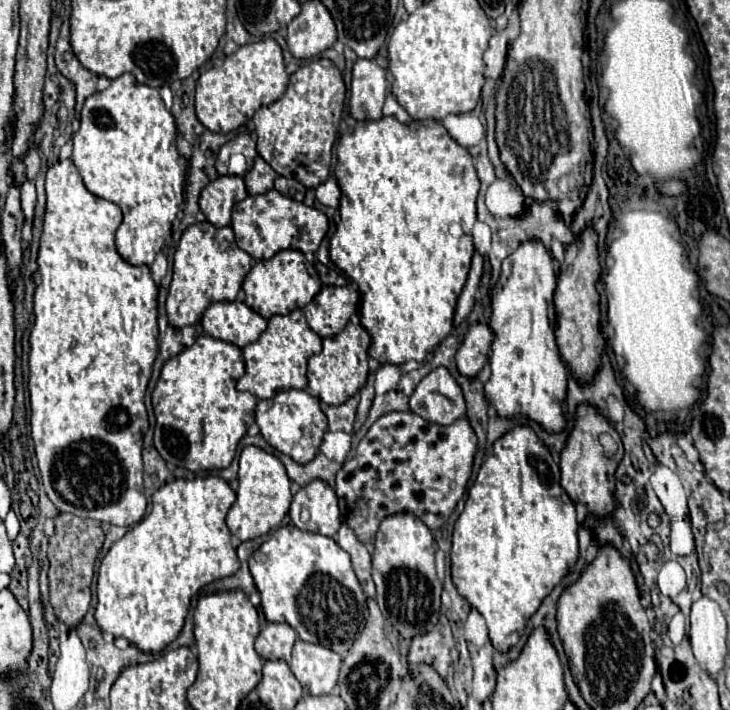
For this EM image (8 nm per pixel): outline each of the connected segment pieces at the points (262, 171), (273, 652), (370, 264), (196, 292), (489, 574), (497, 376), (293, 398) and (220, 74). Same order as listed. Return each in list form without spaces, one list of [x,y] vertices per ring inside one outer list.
[[[261,156],[255,158],[253,168],[243,176],[245,186],[247,186],[247,192],[249,192],[251,196],[255,196],[255,194],[263,194],[263,192],[271,190],[275,178],[277,178],[275,170],[271,170],[271,166],[269,166],[267,162],[263,162]]]
[[[285,622],[267,624],[255,640],[255,650],[265,660],[289,660],[295,640],[297,632]]]
[[[383,116],[381,120],[365,120],[365,122],[357,122],[353,128],[347,128],[339,140],[337,140],[337,164],[333,168],[335,180],[341,188],[341,200],[339,200],[339,212],[341,212],[341,222],[337,226],[337,232],[329,240],[329,255],[335,266],[339,266],[357,286],[359,286],[359,294],[361,294],[361,310],[359,310],[359,318],[361,324],[365,326],[365,330],[371,336],[371,348],[369,354],[379,362],[379,364],[403,364],[409,360],[417,360],[423,362],[425,356],[435,350],[439,346],[439,342],[443,338],[447,338],[453,330],[453,314],[455,314],[455,306],[457,306],[457,296],[461,294],[467,274],[469,274],[469,266],[471,266],[471,256],[473,256],[473,246],[471,240],[465,232],[471,230],[471,226],[475,224],[475,198],[479,192],[479,178],[477,172],[473,168],[473,158],[467,152],[467,148],[459,146],[445,130],[443,124],[433,124],[433,126],[419,126],[419,128],[411,128],[409,124],[397,120],[395,116]]]
[[[197,222],[189,226],[173,256],[173,276],[167,296],[167,318],[173,328],[197,324],[207,308],[207,302],[231,302],[237,300],[243,278],[249,274],[253,258],[235,244],[231,226],[211,226],[209,222]]]
[[[517,426],[493,444],[455,522],[451,550],[453,584],[469,606],[485,618],[491,644],[499,652],[507,652],[519,642],[527,620],[537,612],[541,602],[573,570],[577,556],[575,504],[559,484],[559,466],[529,426]]]
[[[525,242],[521,244],[505,262],[503,262],[503,270],[501,270],[501,278],[493,290],[493,298],[491,298],[491,320],[489,320],[489,328],[493,330],[493,344],[491,344],[491,358],[489,358],[489,368],[491,368],[491,378],[487,380],[485,384],[485,398],[487,402],[495,408],[497,416],[503,416],[503,418],[511,418],[515,414],[523,414],[527,416],[529,420],[537,422],[545,432],[549,434],[559,434],[561,430],[565,430],[567,422],[563,418],[563,402],[565,402],[565,396],[567,396],[567,366],[563,364],[561,356],[559,356],[559,348],[557,348],[557,342],[555,342],[555,308],[553,308],[553,292],[555,292],[555,286],[557,286],[557,274],[555,274],[555,268],[553,268],[553,258],[551,254],[543,248],[543,244],[539,242]]]
[[[283,390],[269,400],[259,400],[257,404],[257,426],[263,438],[279,452],[291,456],[295,462],[305,464],[319,452],[323,434],[327,430],[327,418],[319,408],[319,400],[307,390]]]
[[[273,38],[245,44],[227,56],[221,66],[209,68],[199,76],[195,92],[197,118],[211,132],[233,132],[241,128],[261,106],[279,100],[285,94],[287,82],[289,74],[285,72],[281,46]]]

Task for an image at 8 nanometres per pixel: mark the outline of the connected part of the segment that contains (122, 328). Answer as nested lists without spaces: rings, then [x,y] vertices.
[[[63,160],[53,164],[47,170],[45,178],[45,190],[47,190],[47,212],[45,212],[45,226],[39,240],[39,274],[41,284],[35,290],[33,298],[33,314],[35,322],[31,326],[29,336],[29,394],[31,394],[31,438],[35,444],[35,456],[43,478],[43,488],[49,500],[55,504],[59,512],[71,512],[81,518],[93,518],[101,522],[111,522],[115,526],[133,526],[137,524],[147,508],[145,500],[145,488],[143,488],[143,460],[141,460],[141,446],[143,446],[143,432],[145,432],[145,390],[147,382],[151,378],[153,362],[159,354],[157,344],[157,284],[151,278],[151,270],[147,266],[133,266],[127,264],[117,248],[115,248],[115,230],[121,224],[121,210],[109,200],[103,200],[95,194],[91,194],[83,180],[79,178],[79,172],[71,160]]]

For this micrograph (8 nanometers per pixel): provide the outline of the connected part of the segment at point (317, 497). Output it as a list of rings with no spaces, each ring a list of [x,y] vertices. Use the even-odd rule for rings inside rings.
[[[319,478],[311,480],[293,496],[289,516],[297,528],[317,532],[323,536],[335,536],[341,526],[337,494],[327,482]],[[303,508],[307,510],[305,518],[301,516]]]

